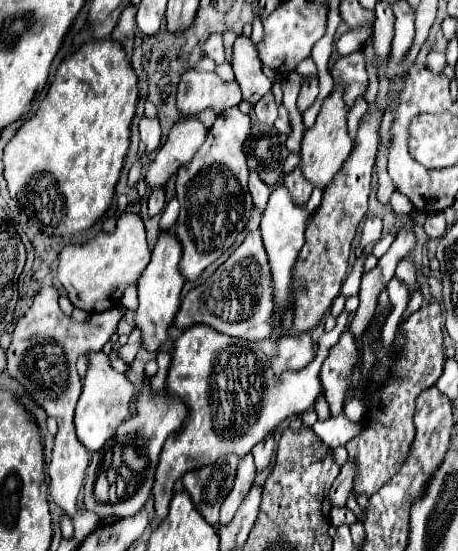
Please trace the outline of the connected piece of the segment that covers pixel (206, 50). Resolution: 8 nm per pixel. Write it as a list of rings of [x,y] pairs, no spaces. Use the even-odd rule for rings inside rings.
[[[212,34],[204,44],[202,44],[202,54],[212,58],[216,64],[224,62],[224,46],[222,46],[222,36]]]

